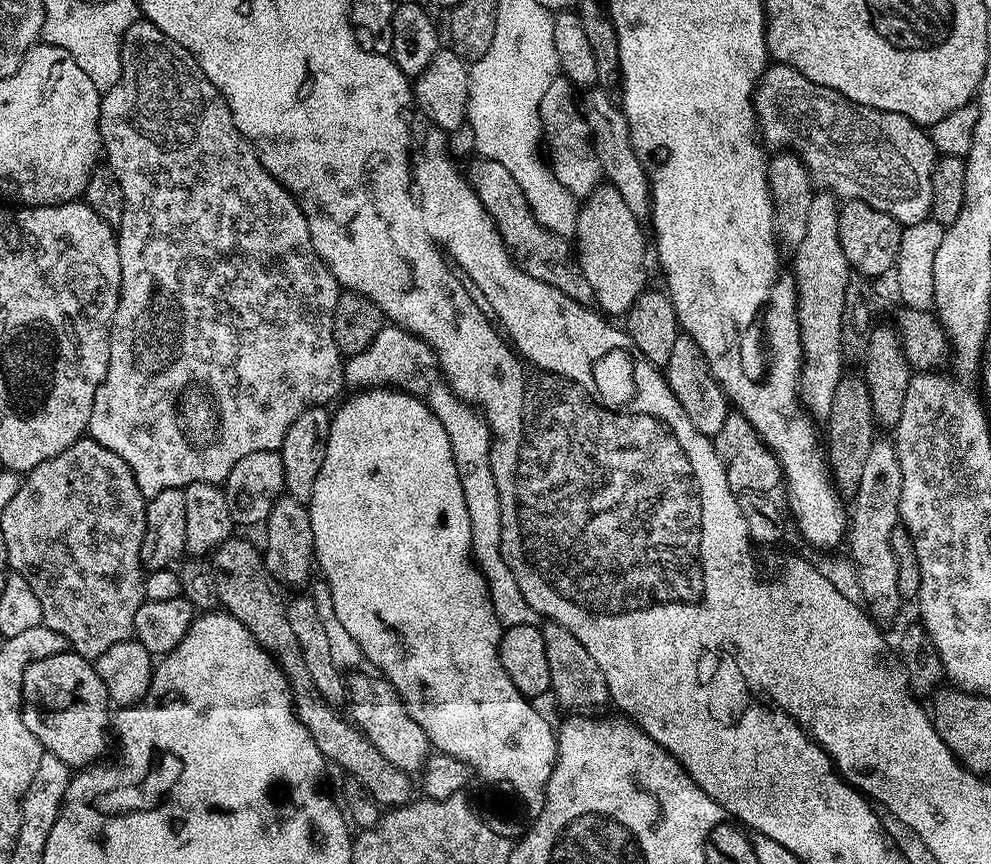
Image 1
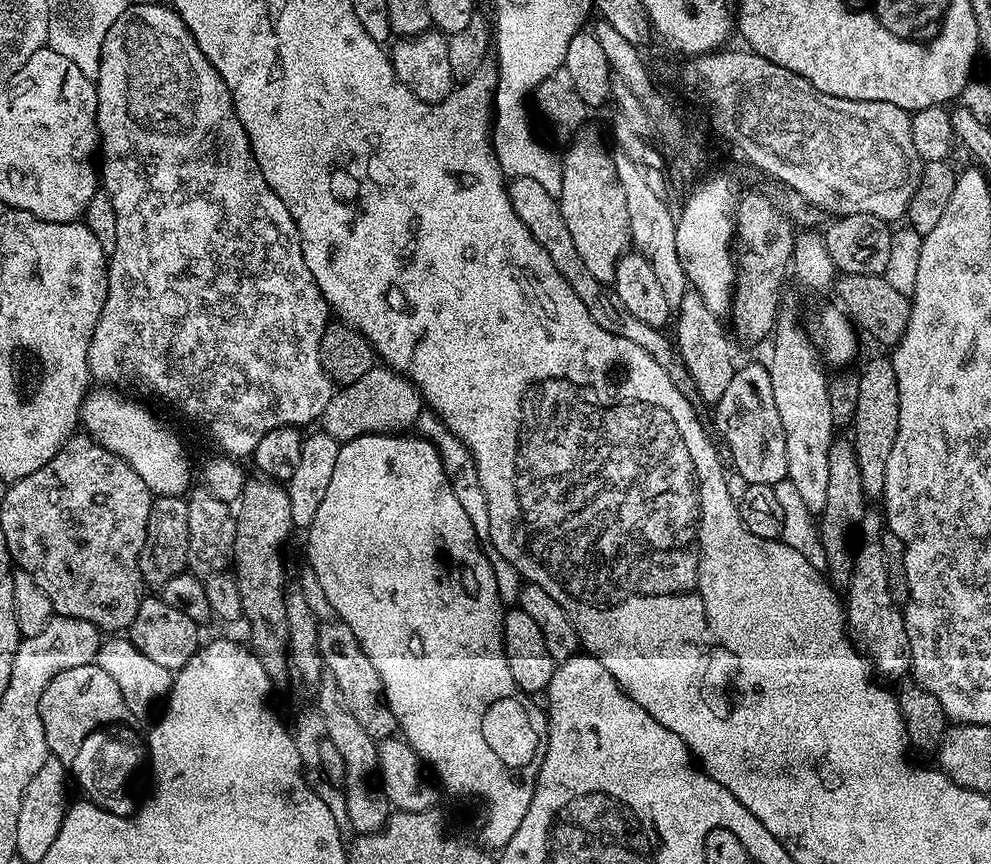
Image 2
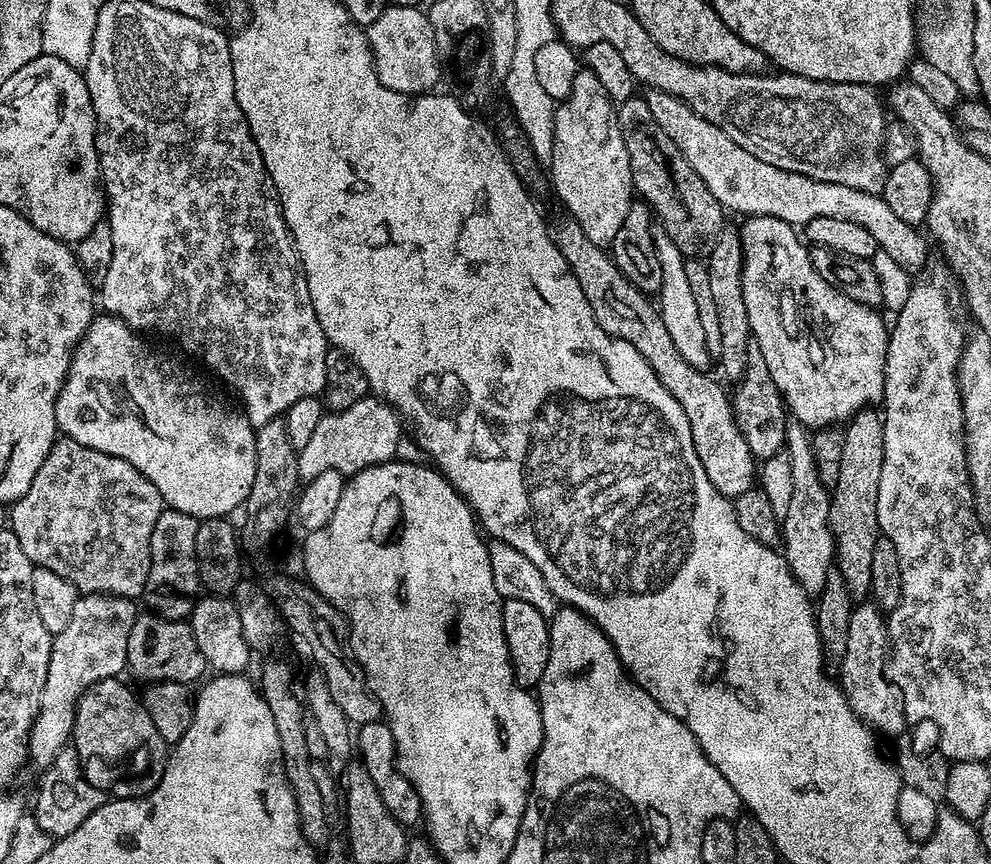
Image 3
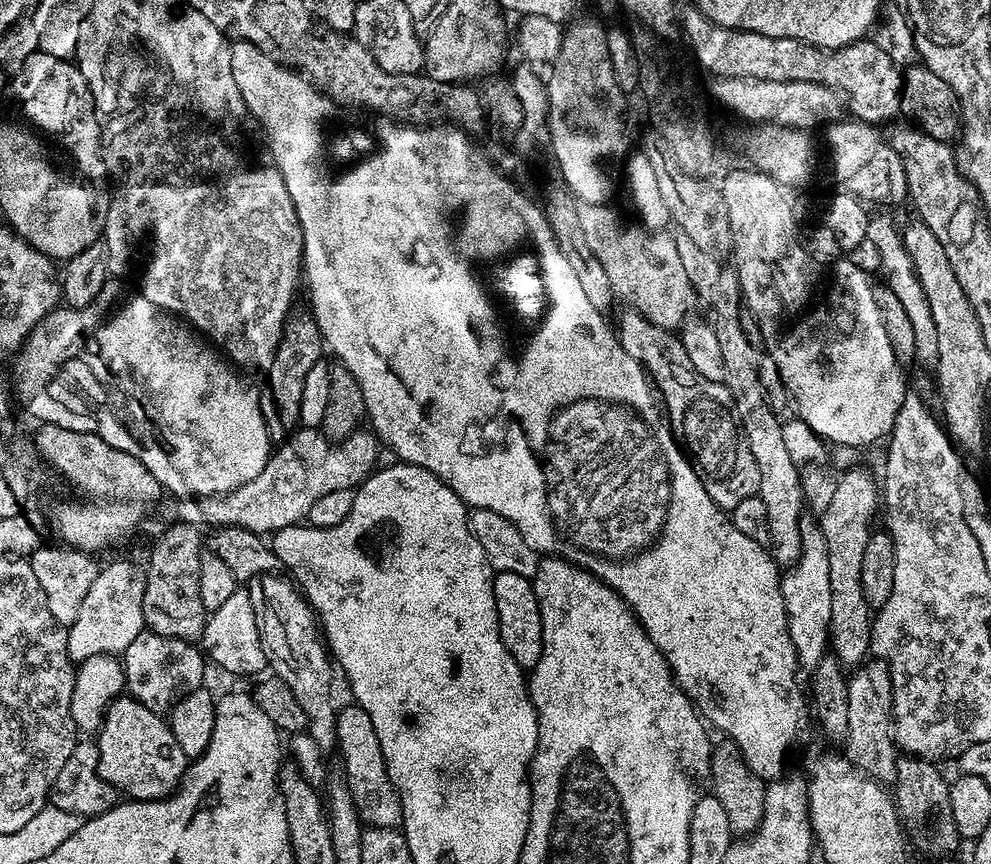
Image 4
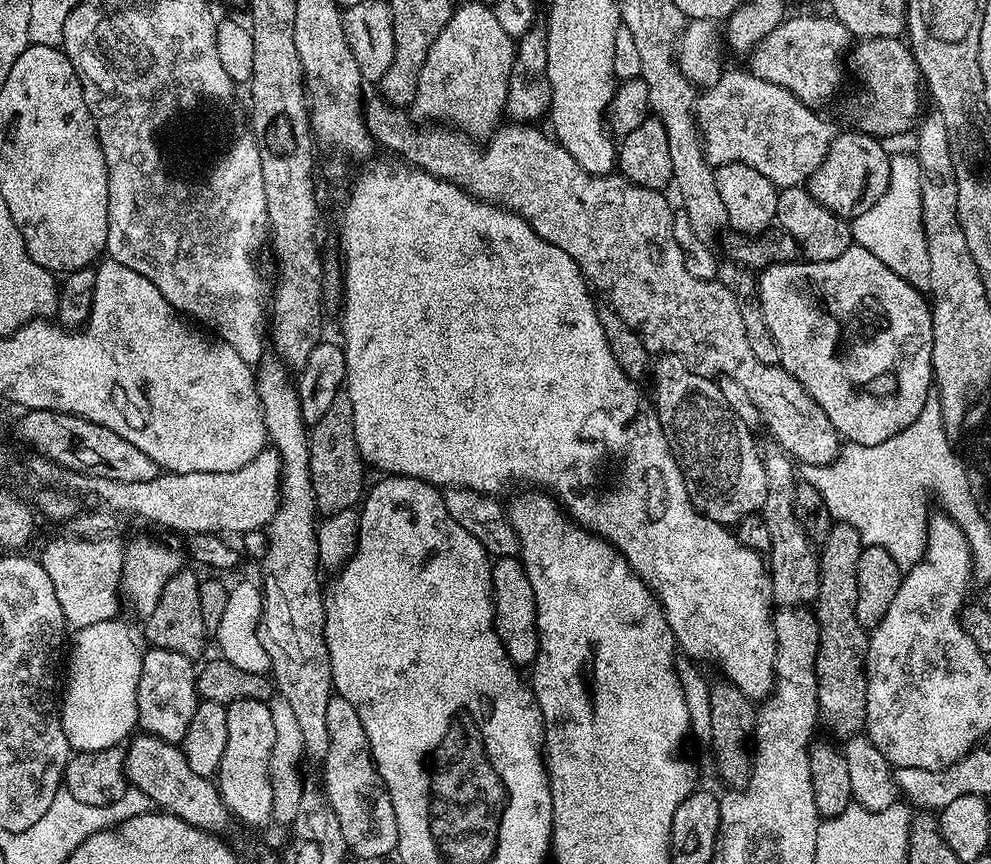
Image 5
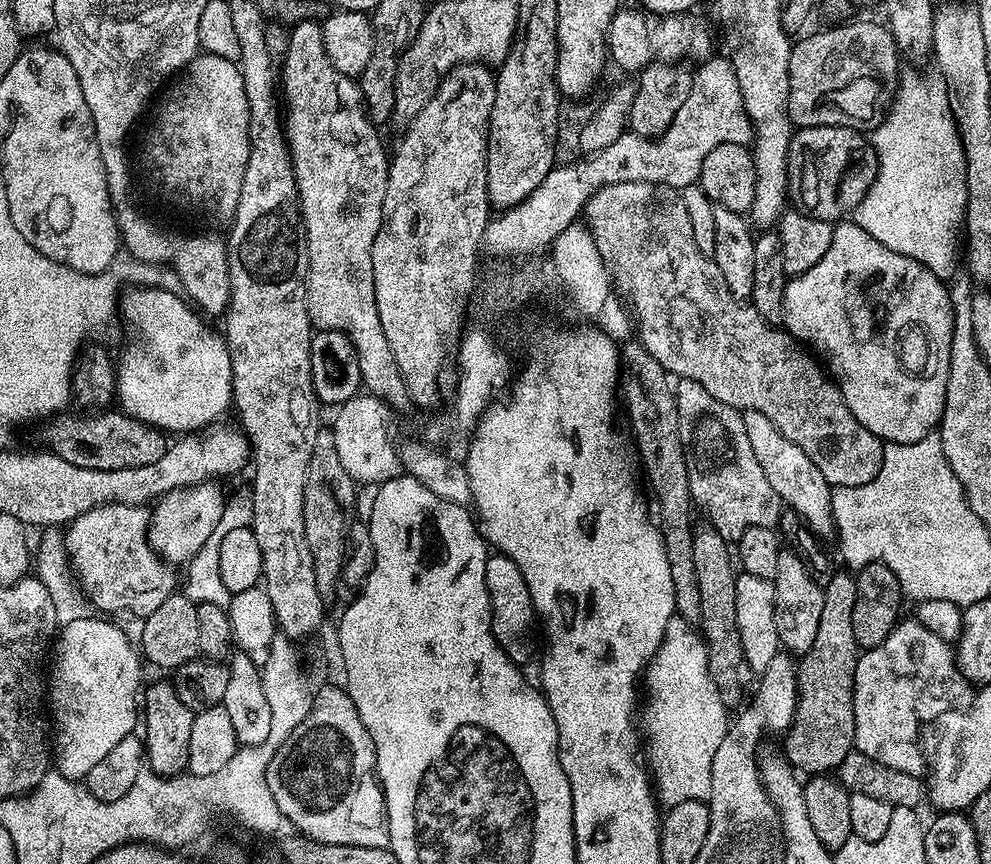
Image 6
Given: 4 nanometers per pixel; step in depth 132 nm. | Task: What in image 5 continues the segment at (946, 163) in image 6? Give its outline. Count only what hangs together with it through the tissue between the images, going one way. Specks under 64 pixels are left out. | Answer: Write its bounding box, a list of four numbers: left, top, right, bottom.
[851,155,930,290]

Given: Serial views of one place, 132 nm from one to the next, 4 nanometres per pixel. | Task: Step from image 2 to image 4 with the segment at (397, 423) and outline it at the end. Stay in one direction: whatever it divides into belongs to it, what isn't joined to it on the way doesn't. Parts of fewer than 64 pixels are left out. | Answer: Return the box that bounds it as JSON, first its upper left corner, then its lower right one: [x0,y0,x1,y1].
[171,427,378,534]

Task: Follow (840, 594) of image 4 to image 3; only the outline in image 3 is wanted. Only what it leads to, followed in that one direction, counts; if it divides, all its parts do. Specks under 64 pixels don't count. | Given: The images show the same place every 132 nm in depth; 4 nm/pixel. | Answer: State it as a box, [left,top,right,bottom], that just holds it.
[830,406,884,602]

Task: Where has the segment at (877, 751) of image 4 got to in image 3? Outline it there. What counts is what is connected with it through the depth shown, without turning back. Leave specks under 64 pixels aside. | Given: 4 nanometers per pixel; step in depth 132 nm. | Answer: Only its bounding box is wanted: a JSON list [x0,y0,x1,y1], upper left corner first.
[838,602,909,736]

